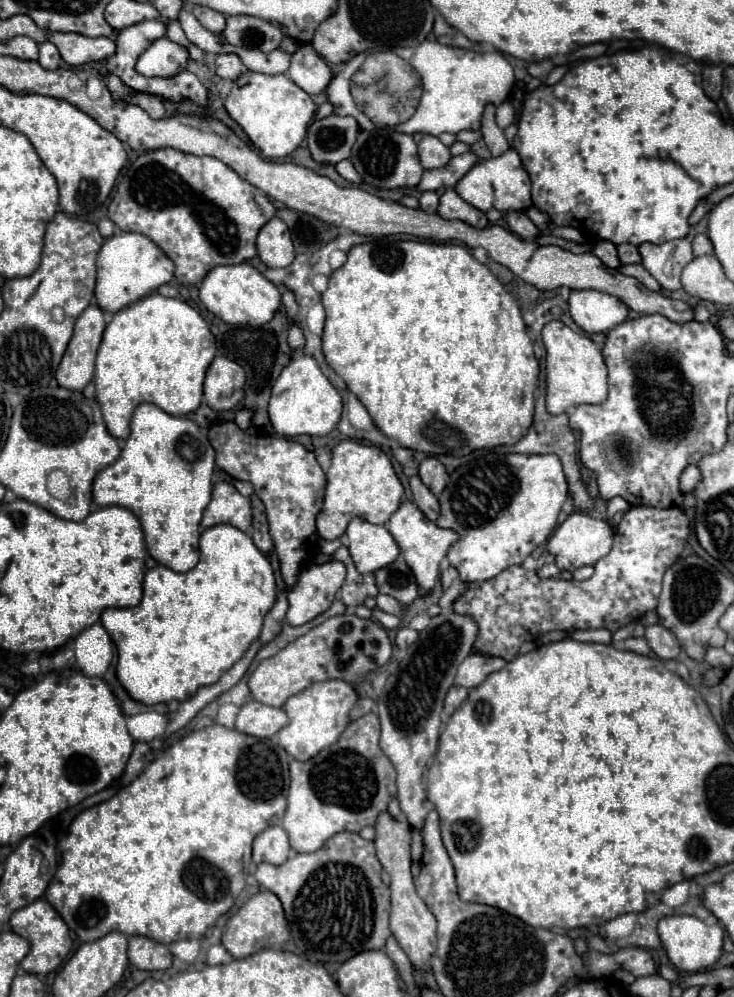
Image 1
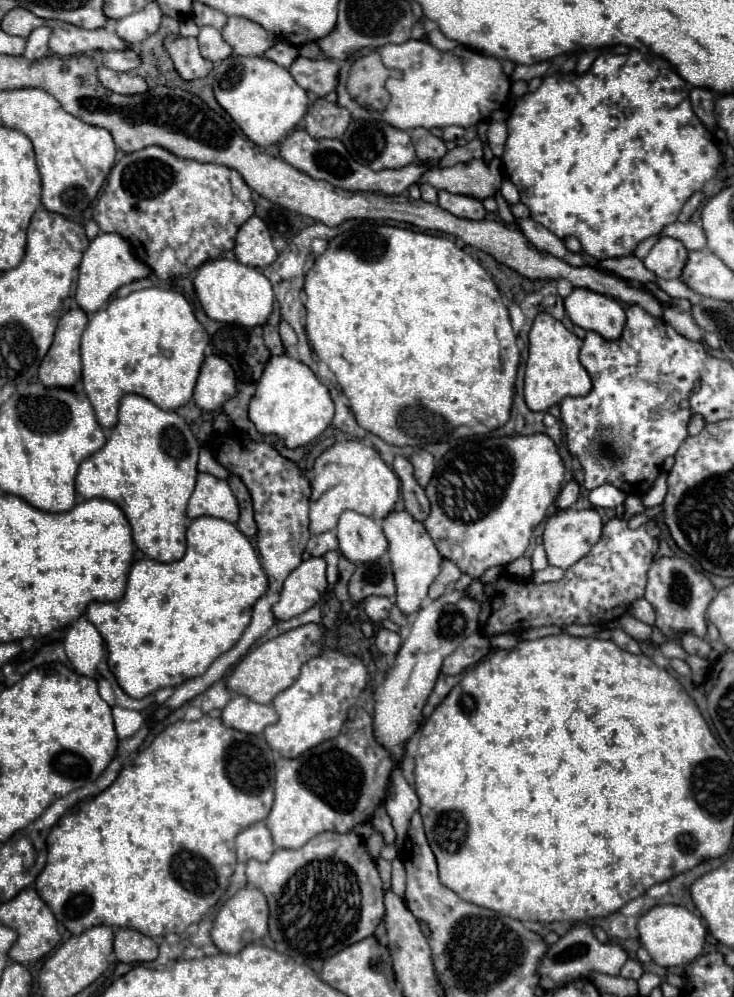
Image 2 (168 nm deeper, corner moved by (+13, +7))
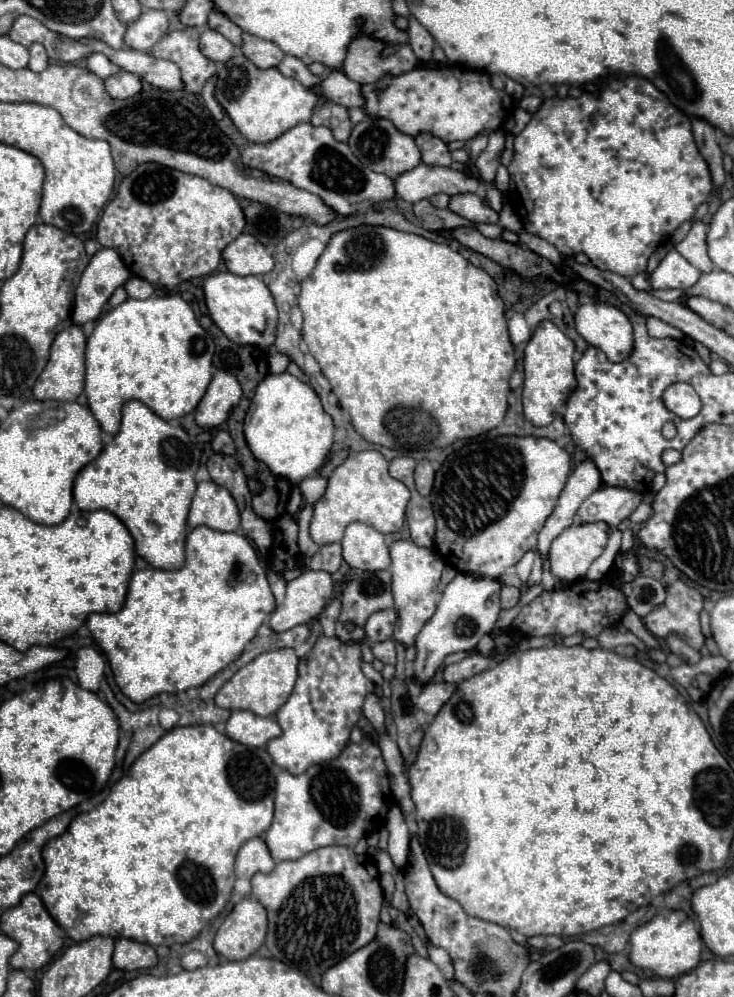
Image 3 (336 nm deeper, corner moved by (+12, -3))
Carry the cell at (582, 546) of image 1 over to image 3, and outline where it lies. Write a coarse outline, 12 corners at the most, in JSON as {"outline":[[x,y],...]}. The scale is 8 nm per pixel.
{"outline":[[603,524],[569,526],[549,548],[549,568],[573,582],[607,544]]}

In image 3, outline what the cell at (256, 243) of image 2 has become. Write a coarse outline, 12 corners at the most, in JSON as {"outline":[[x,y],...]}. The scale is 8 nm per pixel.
{"outline":[[251,234],[223,250],[227,270],[257,276],[273,270],[273,256]]}

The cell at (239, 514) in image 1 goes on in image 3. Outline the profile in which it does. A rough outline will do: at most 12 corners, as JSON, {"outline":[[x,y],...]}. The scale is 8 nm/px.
{"outline":[[199,482],[189,526],[235,532],[240,512],[229,490]]}

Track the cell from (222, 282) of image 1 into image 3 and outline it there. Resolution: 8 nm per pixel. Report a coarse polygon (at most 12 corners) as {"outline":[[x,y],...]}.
{"outline":[[261,276],[205,278],[211,320],[237,344],[275,342]]}

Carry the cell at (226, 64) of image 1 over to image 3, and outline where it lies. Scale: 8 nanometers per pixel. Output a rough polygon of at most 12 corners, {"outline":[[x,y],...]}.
{"outline":[[201,32],[201,52],[213,62],[227,62],[235,46],[219,32]]}

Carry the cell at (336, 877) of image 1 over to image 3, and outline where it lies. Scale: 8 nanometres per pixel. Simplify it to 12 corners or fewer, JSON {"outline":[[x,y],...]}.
{"outline":[[323,846],[251,878],[275,960],[323,974],[377,934],[379,872]]}

